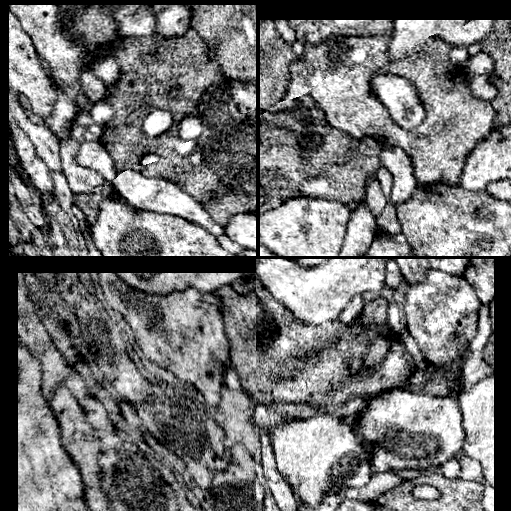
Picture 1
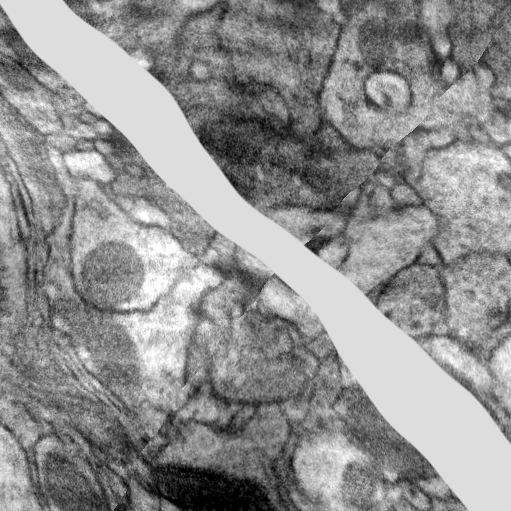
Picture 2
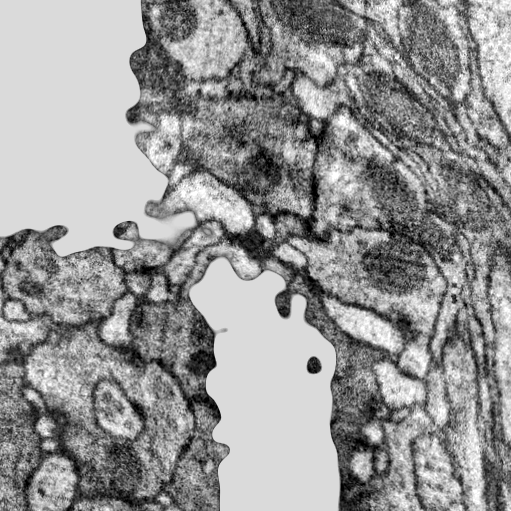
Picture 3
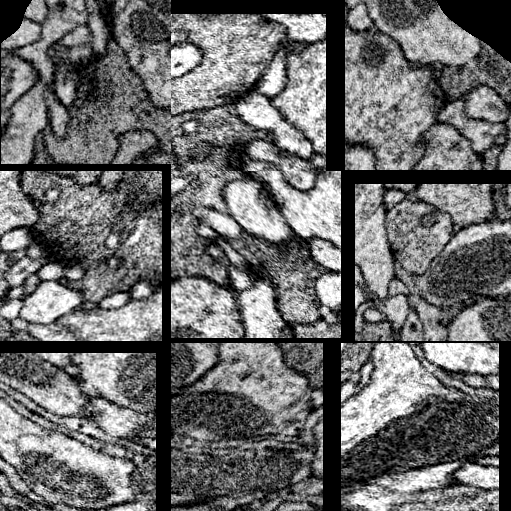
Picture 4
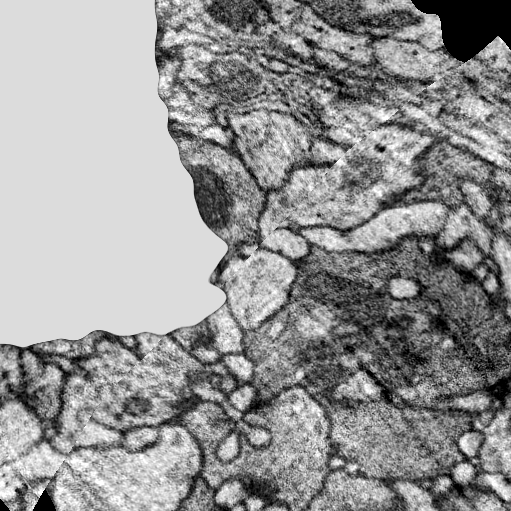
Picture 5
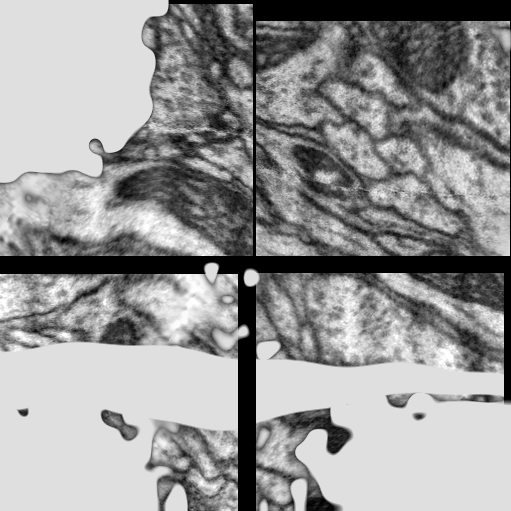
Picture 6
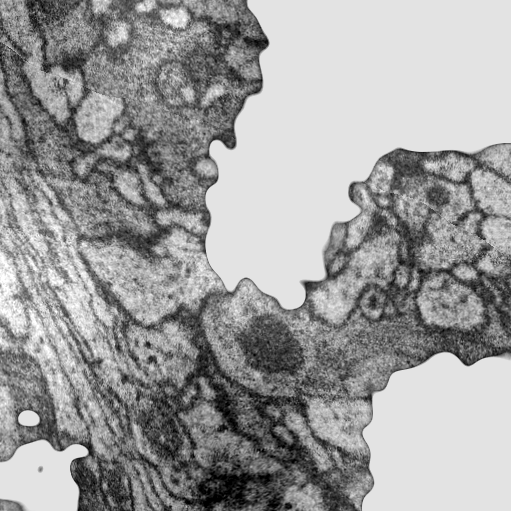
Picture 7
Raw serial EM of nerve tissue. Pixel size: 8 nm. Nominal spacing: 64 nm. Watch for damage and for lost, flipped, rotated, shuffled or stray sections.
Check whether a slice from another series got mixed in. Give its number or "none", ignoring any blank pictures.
6

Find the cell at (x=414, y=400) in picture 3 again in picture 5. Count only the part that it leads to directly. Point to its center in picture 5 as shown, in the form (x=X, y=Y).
(x=468, y=252)

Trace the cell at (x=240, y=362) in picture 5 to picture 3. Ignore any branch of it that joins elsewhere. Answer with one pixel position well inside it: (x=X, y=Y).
(x=157, y=292)

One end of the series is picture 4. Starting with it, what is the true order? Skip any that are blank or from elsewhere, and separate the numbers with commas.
4, 2, 3, 1, 5, 7

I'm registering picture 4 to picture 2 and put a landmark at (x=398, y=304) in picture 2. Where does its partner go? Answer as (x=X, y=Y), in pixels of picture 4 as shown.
(x=410, y=246)

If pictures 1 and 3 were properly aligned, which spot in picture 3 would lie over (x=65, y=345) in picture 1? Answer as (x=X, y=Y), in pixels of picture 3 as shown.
(x=505, y=209)

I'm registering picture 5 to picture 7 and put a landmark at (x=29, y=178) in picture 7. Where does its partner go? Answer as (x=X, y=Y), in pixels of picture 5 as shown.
(x=510, y=153)

